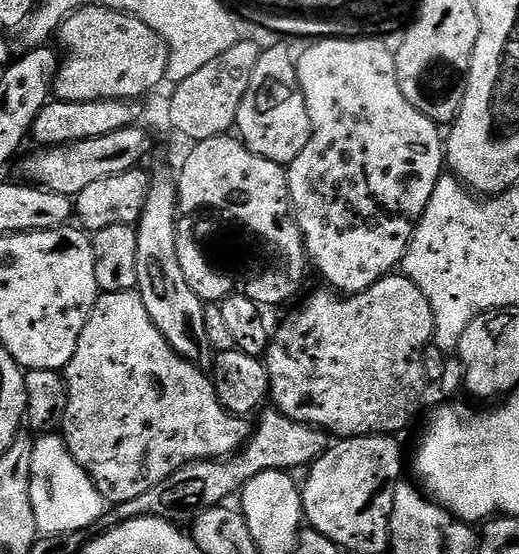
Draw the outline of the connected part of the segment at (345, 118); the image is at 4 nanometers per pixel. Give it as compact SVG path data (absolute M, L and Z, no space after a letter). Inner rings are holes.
M321 38L313 44L305 53L296 57L297 73L299 74L299 86L303 90L303 98L307 102L307 114L311 118L311 138L299 158L287 166L289 173L289 203L293 205L293 214L297 217L297 225L301 231L301 237L305 240L305 255L308 263L317 267L317 272L326 280L330 289L341 294L352 294L362 292L375 282L379 282L394 270L402 267L405 252L417 228L417 223L423 218L423 210L427 210L427 202L431 202L431 194L435 194L435 186L443 175L446 167L445 145L443 143L443 132L436 122L427 118L403 94L399 87L397 77L397 57L392 47L388 48L386 41L376 39L352 39Z

